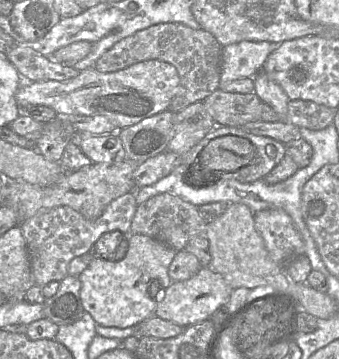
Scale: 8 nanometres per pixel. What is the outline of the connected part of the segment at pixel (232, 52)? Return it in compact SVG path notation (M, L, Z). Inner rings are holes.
M241 41L223 46L220 83L243 77L254 77L260 72L268 56L280 43Z

